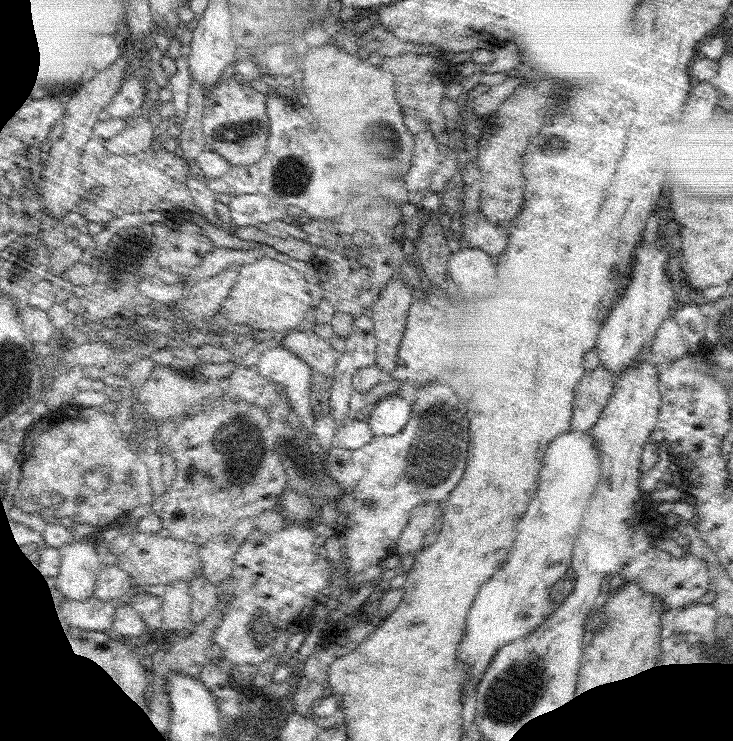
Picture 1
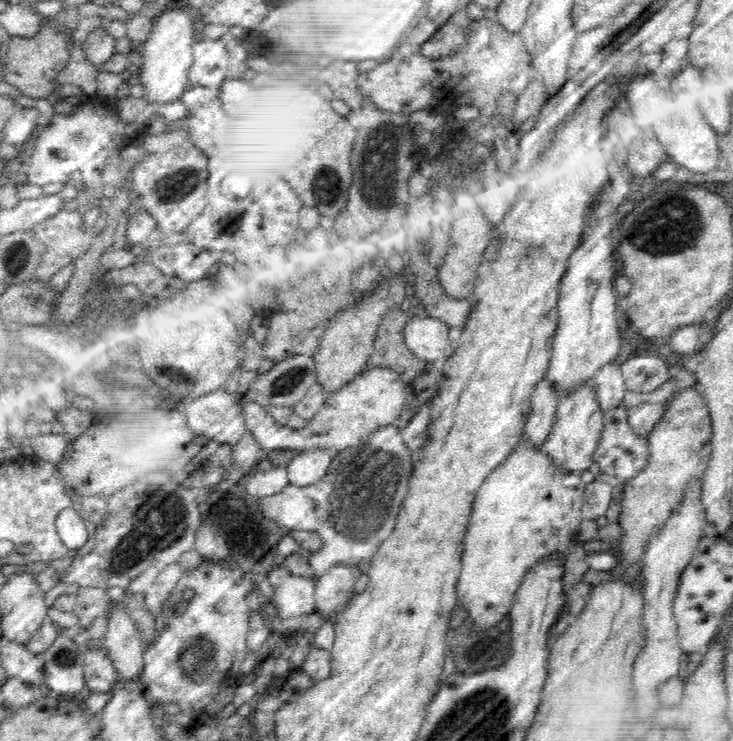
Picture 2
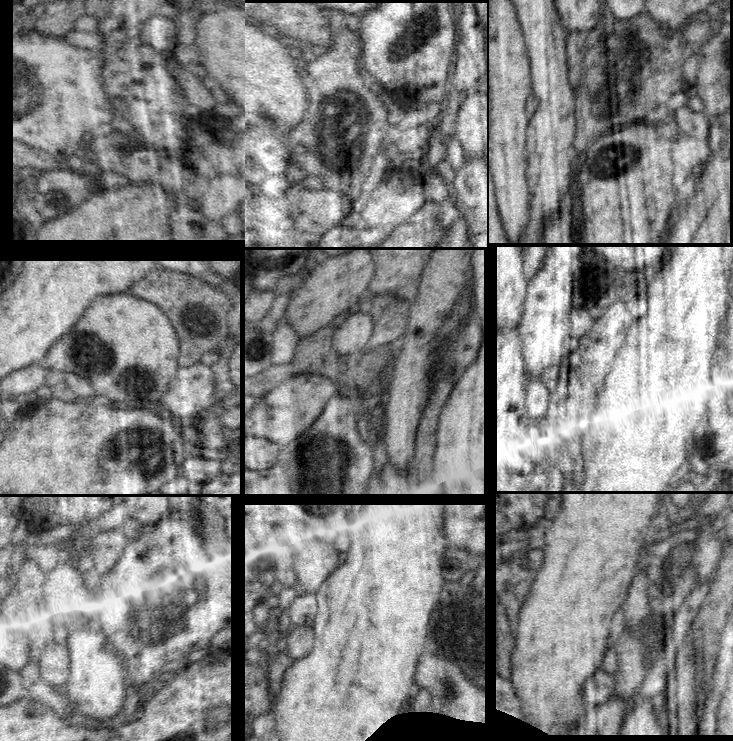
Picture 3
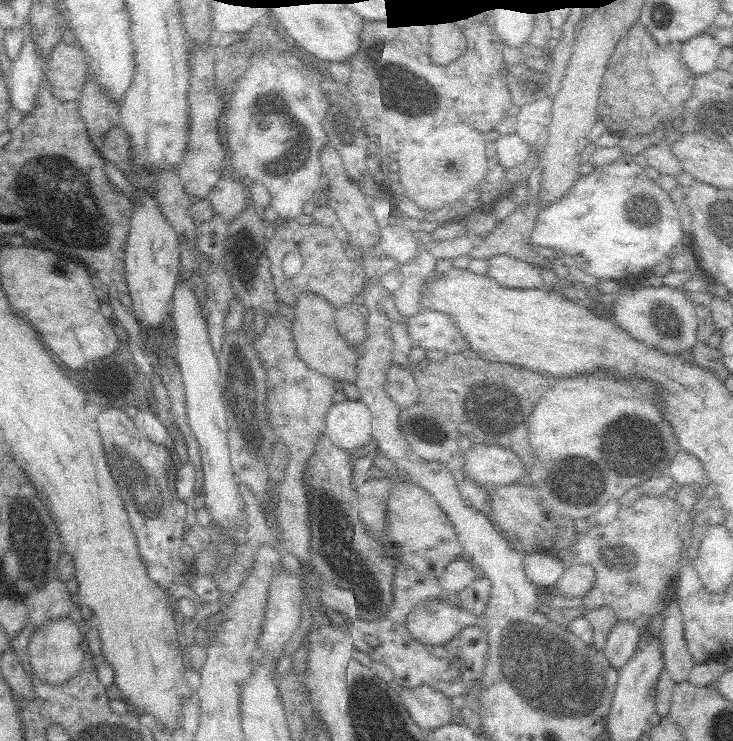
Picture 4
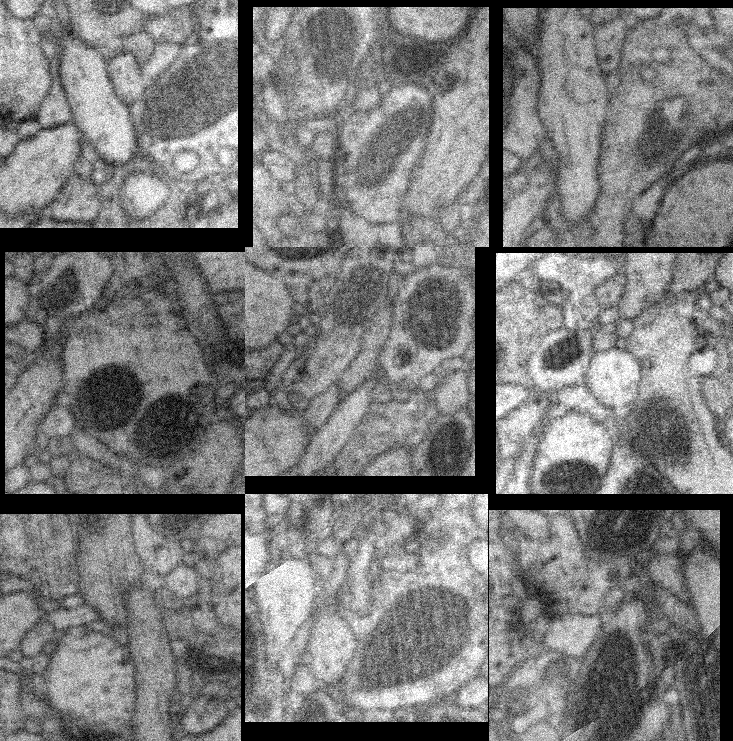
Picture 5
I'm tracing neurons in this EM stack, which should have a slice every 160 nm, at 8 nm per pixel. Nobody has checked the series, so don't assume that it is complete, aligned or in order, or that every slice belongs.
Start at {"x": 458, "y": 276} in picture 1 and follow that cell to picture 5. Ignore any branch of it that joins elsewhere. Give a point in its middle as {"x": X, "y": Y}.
{"x": 614, "y": 376}

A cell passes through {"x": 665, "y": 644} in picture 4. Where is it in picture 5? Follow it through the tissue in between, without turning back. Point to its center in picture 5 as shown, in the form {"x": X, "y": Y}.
{"x": 57, "y": 110}

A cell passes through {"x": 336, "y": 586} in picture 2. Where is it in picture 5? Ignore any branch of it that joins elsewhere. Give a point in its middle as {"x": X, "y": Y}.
{"x": 573, "y": 633}

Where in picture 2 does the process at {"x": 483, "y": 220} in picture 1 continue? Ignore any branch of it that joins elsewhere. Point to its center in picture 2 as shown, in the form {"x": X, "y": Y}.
{"x": 429, "y": 292}

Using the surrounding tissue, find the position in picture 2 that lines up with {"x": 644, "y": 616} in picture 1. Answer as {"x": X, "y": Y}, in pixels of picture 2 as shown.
{"x": 603, "y": 681}

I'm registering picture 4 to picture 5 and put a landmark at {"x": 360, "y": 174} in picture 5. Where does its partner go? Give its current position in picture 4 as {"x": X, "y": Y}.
{"x": 156, "y": 499}

